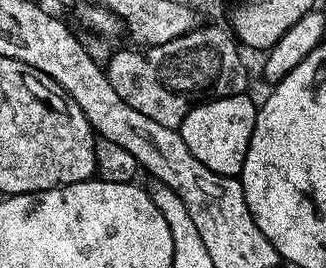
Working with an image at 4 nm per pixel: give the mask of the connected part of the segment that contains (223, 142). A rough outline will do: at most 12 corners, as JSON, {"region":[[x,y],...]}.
{"region":[[250,93],[192,106],[178,127],[220,176],[242,175],[259,106]]}

